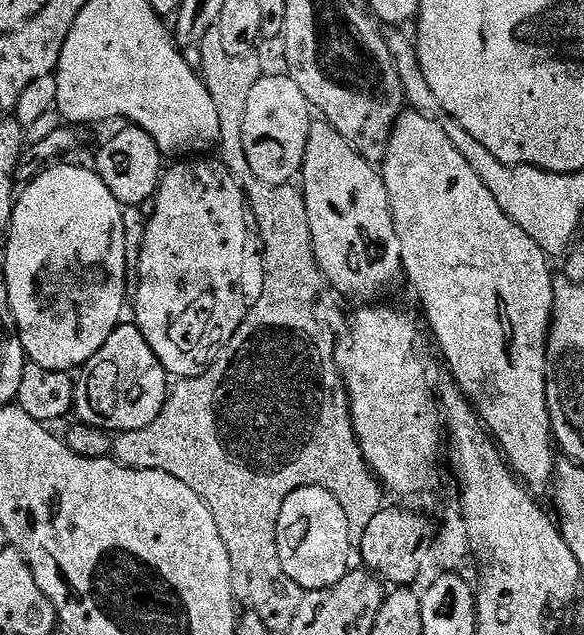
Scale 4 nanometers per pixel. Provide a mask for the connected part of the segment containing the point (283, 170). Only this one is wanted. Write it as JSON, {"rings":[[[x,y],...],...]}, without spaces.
{"rings":[[[288,73],[273,74],[270,78],[258,77],[255,88],[247,96],[247,108],[243,118],[243,152],[245,153],[245,166],[255,177],[260,185],[265,188],[285,188],[289,182],[298,177],[301,165],[305,162],[305,149],[309,139],[311,125],[311,107],[303,92],[299,92],[299,84],[290,78]]]}

